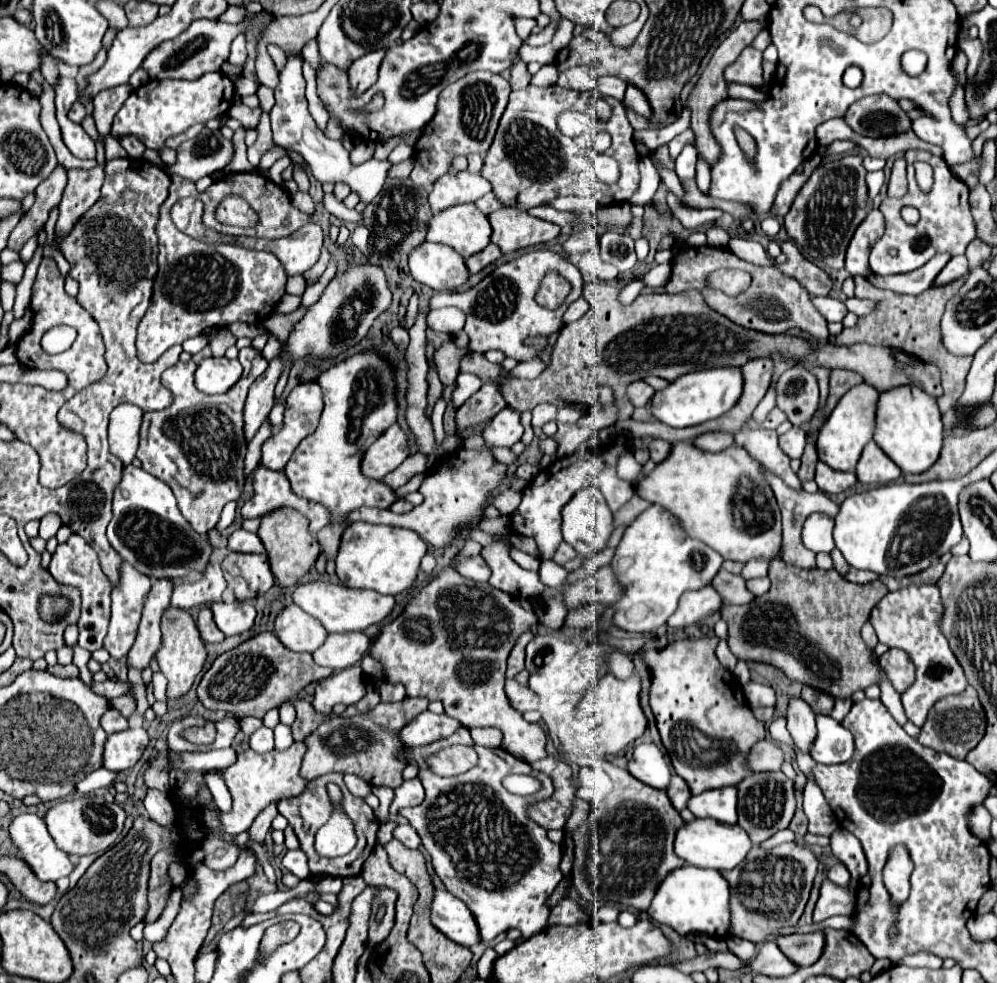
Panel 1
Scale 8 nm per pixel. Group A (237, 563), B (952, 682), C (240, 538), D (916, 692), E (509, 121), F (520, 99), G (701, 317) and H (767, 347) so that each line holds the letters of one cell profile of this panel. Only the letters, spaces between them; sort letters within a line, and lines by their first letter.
A
B D
C
E F
G H

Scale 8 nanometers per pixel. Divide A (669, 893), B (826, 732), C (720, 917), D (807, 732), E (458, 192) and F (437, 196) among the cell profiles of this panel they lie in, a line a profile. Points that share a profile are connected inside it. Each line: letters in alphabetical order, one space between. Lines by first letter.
A C
B
D
E F

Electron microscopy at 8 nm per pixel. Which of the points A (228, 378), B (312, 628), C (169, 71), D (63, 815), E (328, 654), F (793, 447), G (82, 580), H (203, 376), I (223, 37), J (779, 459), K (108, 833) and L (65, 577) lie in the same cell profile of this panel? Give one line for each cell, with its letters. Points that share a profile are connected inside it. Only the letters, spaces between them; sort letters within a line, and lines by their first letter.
A H
B
C I
D K
E
F
G L
J

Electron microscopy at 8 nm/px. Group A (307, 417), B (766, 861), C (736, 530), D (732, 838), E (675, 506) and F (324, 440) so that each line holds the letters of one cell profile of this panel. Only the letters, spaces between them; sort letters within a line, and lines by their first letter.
A
B
C E
D
F

